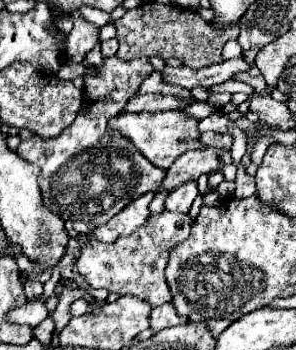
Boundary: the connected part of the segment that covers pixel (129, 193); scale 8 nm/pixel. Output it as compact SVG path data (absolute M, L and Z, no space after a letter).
M104 57L102 67L92 69L96 71L94 75L82 75L82 107L76 121L58 137L32 137L22 141L16 153L28 163L38 165L42 199L52 213L58 213L64 221L84 221L100 227L140 195L156 191L166 171L150 165L120 131L108 127L108 121L122 113L126 103L138 95L140 83L152 73L150 61L146 57L132 61Z

